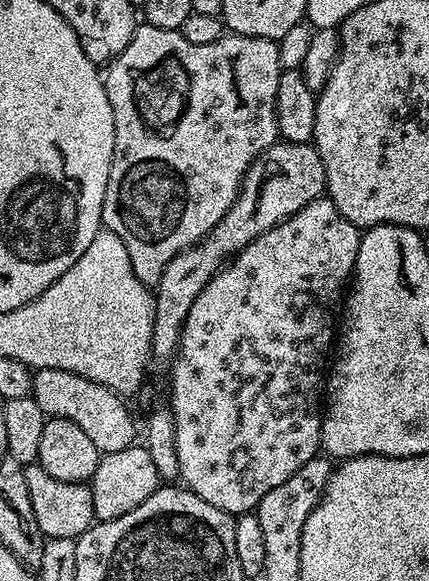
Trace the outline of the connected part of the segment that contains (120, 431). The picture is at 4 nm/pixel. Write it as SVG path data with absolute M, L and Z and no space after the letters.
M38 368L32 377L30 394L38 402L38 406L42 406L45 417L57 416L75 422L102 454L126 450L137 443L138 424L132 421L132 416L124 405L127 404L125 397L98 382L90 382L90 378L82 378L70 370Z

